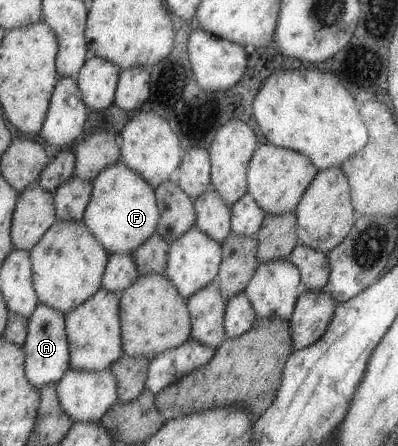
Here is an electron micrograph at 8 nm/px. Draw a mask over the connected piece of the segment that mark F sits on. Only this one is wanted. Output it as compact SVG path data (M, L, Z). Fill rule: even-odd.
M116 162L116 164L108 166L108 168L104 168L104 172L100 172L92 184L93 192L86 208L83 222L109 255L132 254L152 234L157 233L160 212L158 211L155 188L148 184L142 176L137 175L136 172L126 167L124 162Z

